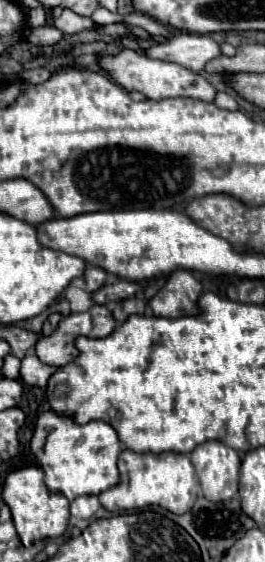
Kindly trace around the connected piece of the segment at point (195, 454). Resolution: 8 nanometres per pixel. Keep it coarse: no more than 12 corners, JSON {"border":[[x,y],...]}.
{"border":[[207,440],[189,458],[207,500],[235,496],[241,458]]}

